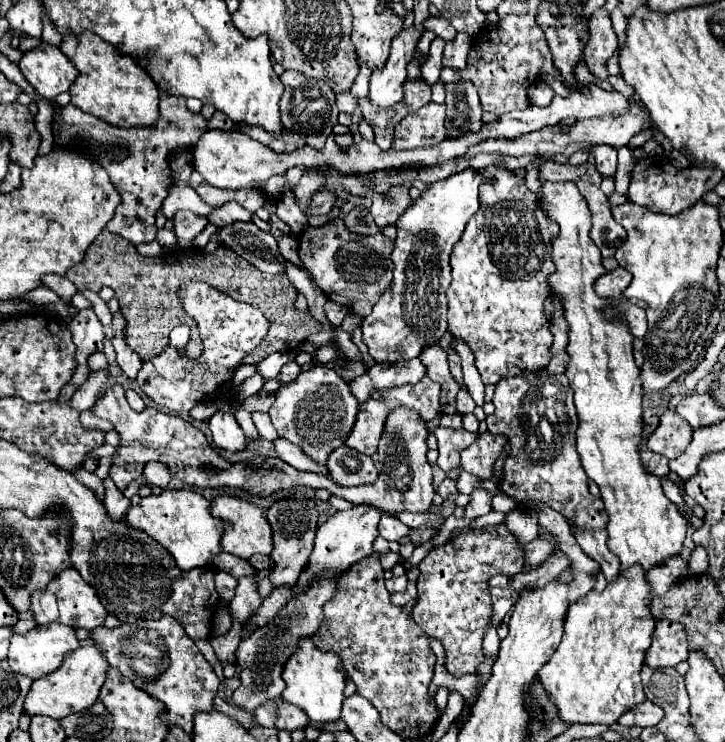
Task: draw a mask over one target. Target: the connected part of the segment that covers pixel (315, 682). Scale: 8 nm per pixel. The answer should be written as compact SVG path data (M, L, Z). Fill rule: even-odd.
M303 639L299 643L299 649L285 663L283 681L285 681L285 691L281 693L281 699L303 709L307 713L309 721L313 721L315 725L323 725L323 723L341 719L345 669L341 667L341 661L337 659L337 655L317 651L317 647L311 643L311 639Z

